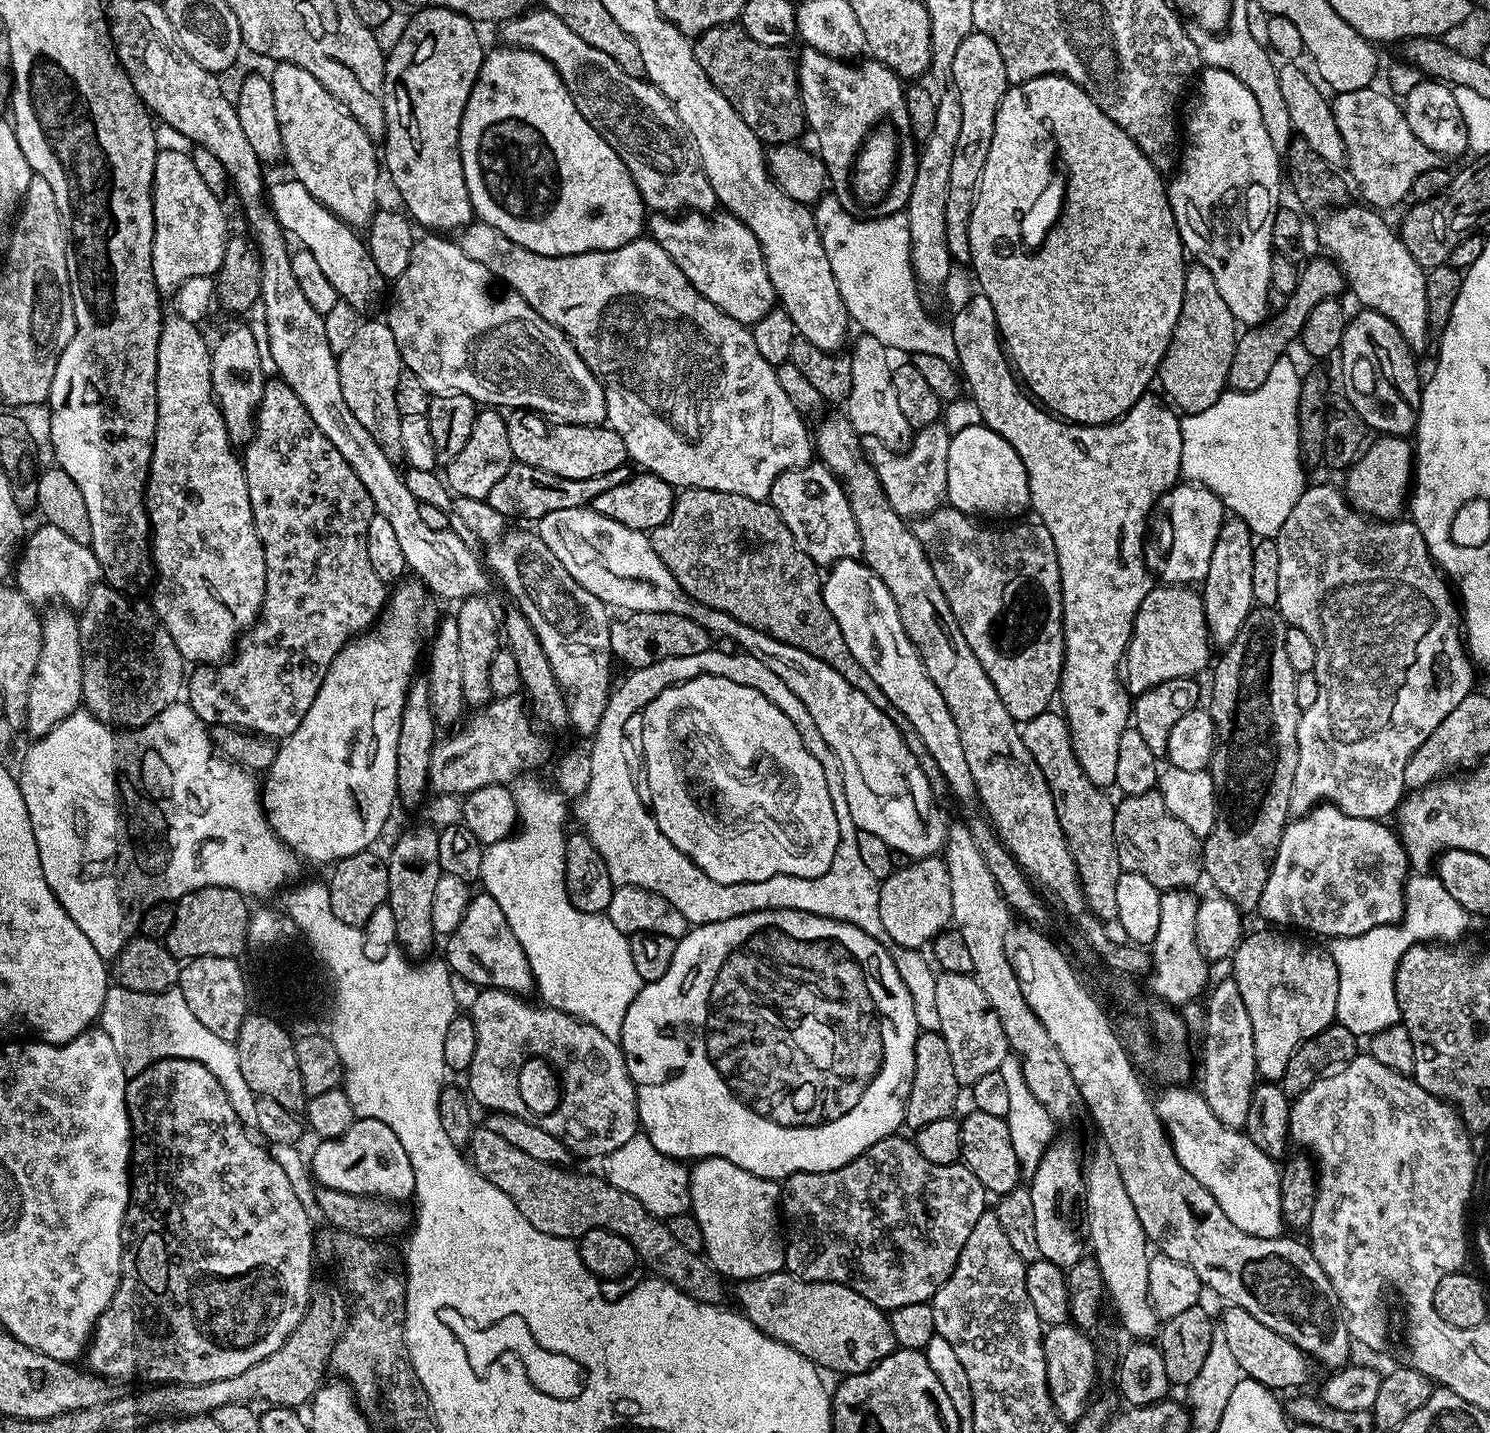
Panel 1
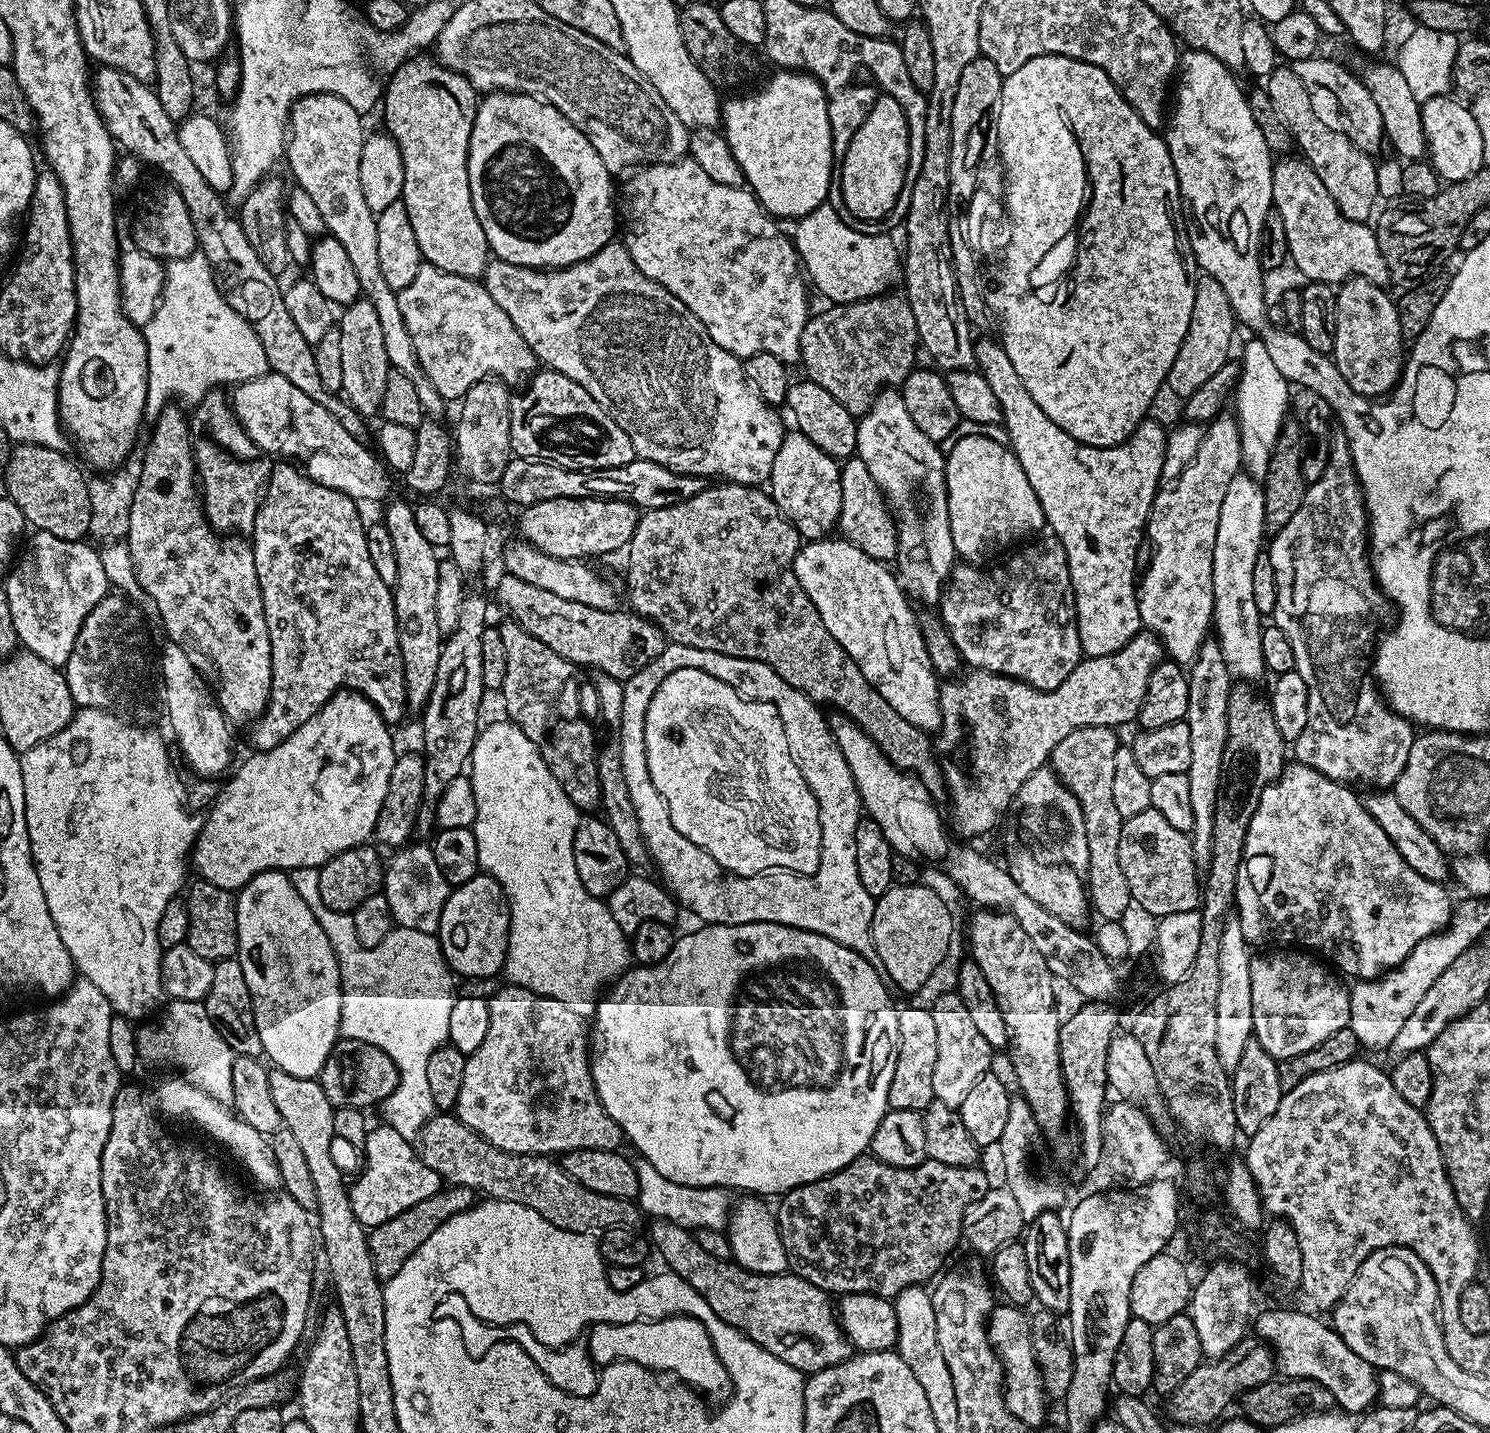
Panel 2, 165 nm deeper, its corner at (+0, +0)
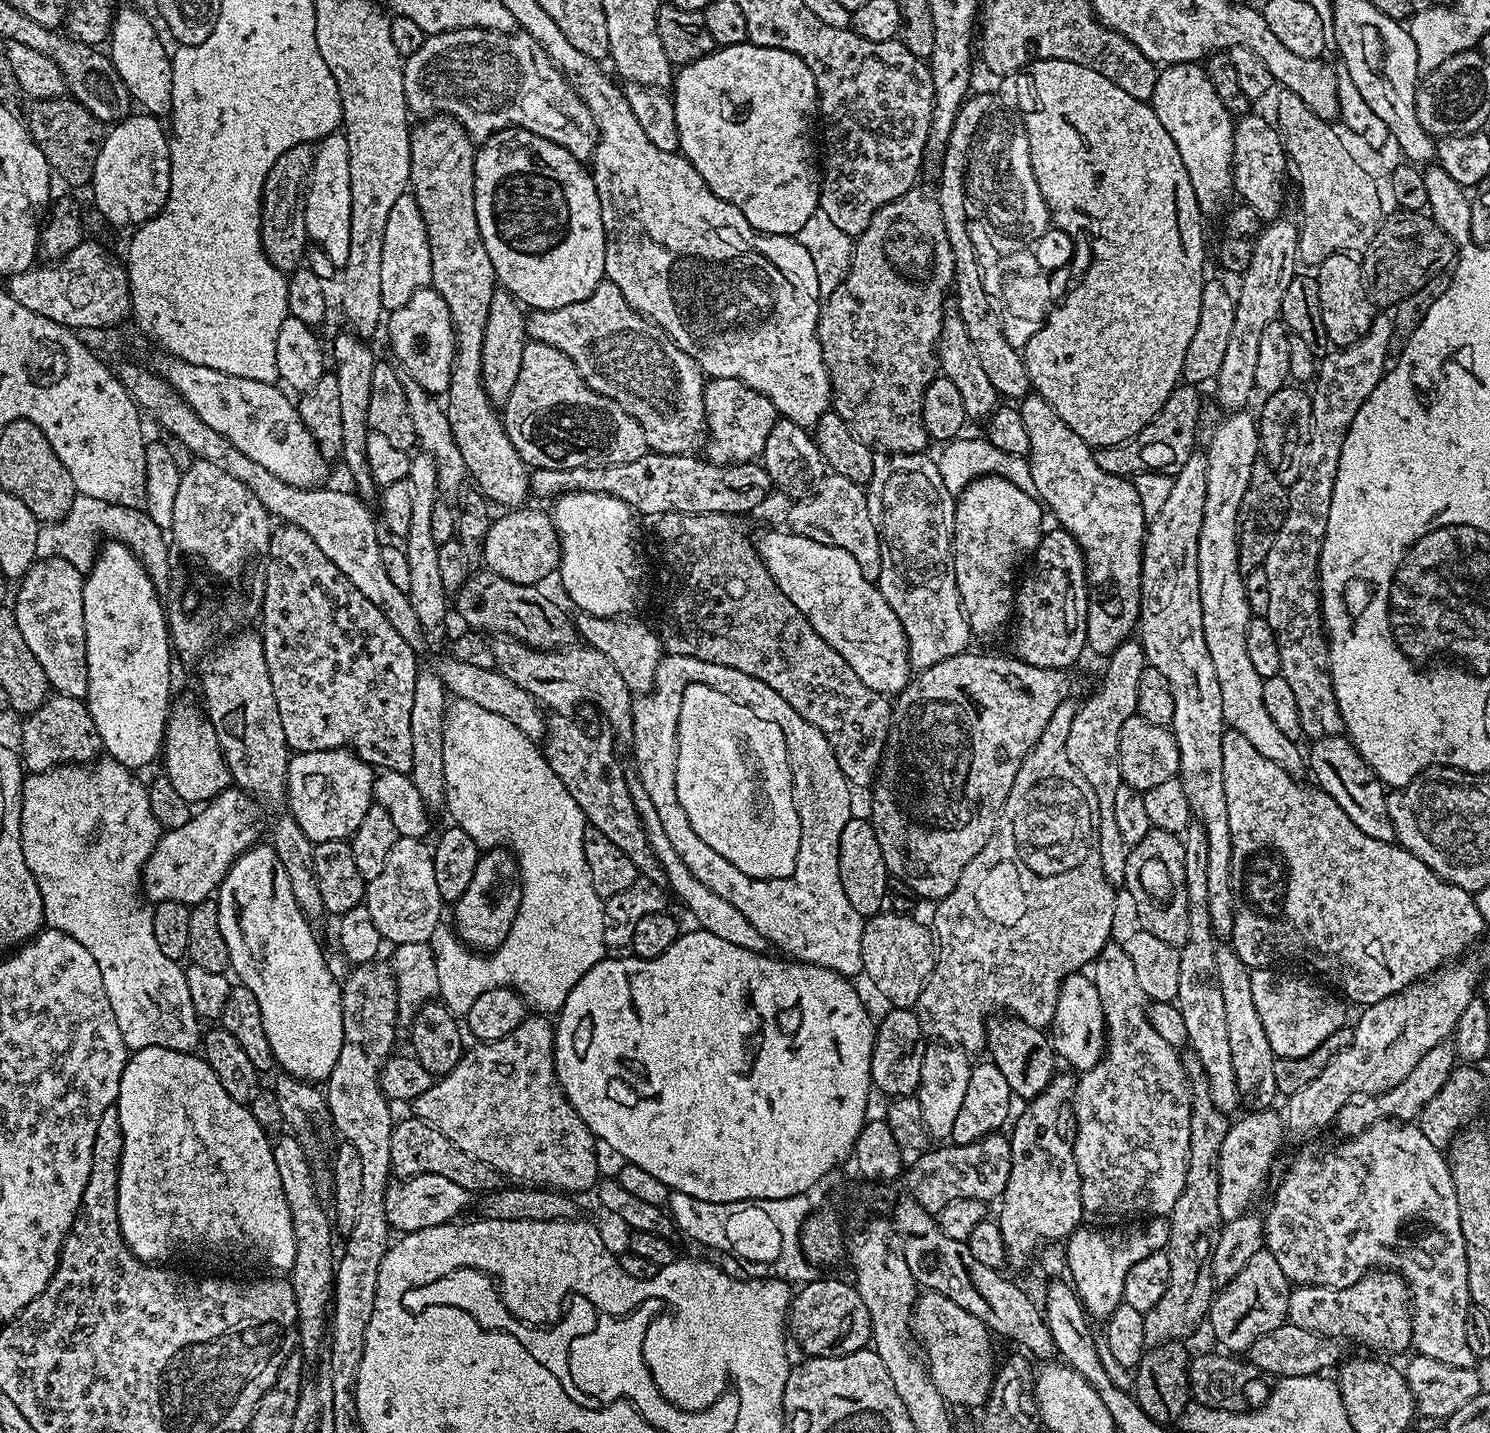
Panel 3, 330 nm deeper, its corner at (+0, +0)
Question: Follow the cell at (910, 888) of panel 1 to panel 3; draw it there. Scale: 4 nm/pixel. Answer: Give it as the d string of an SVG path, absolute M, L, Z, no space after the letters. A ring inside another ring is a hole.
M881 911L879 914L867 917L864 929L859 929L858 943L862 946L863 975L872 979L872 984L885 996L887 1002L894 1008L912 1008L916 999L924 993L924 986L928 982L928 975L936 964L936 949L934 936L927 927L924 928L916 920L908 916L899 916L896 912Z

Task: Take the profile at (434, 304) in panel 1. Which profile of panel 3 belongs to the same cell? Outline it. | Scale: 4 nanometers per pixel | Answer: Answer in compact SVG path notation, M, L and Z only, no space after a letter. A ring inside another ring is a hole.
M431 286L418 290L406 306L398 306L398 310L387 313L386 328L387 324L388 344L396 355L395 363L402 369L403 375L418 382L418 386L430 394L447 393L452 363L456 357L456 328L440 293Z

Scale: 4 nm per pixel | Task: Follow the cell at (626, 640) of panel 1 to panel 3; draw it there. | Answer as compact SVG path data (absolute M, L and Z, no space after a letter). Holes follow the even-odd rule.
M487 570L476 571L473 571L469 575L468 581L454 593L455 615L457 612L468 623L465 625L469 629L483 630L488 634L512 636L515 640L520 640L523 644L528 644L532 648L542 648L545 650L559 650L569 647L575 641L572 639L577 639L578 628L574 620L571 620L546 593L539 592L541 589L537 585L510 582L510 578L502 578L498 574Z

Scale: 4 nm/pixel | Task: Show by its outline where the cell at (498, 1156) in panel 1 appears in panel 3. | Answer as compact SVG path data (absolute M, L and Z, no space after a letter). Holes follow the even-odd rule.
M415 1118L404 1120L401 1124L399 1121L393 1127L390 1138L390 1162L392 1171L397 1177L421 1176L427 1172L440 1174L442 1178L450 1178L450 1182L462 1186L462 1190L466 1190L469 1194L495 1192L502 1184L500 1173L486 1166L486 1162L478 1162L478 1158L458 1150L458 1146L454 1146L454 1142L446 1138L446 1134L442 1134L425 1120Z

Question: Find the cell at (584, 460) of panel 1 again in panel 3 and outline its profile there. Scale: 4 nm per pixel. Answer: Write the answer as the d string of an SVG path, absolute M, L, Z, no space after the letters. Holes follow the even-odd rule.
M537 340L524 345L518 382L514 382L514 390L510 390L510 398L502 406L502 419L514 450L532 470L586 466L586 444L602 444L606 448L598 464L634 462L649 451L646 434L642 434L642 426L634 417L626 414L618 402L590 390L562 350ZM526 422L546 424L538 434L538 444L526 436Z

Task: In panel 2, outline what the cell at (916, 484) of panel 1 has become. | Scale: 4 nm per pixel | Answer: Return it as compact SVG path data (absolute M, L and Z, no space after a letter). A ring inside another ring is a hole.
M858 458L843 461L840 470L842 482L842 510L838 532L845 540L858 546L870 558L881 562L892 562L896 559L896 526L889 507L882 503L880 487L874 482L870 470L866 470L866 462Z

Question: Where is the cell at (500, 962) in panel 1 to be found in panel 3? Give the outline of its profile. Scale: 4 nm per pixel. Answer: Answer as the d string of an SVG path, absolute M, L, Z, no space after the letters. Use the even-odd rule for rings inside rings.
M504 846L487 849L474 870L474 878L470 878L470 886L466 886L466 894L454 901L456 935L471 949L494 953L510 934L510 926L514 926L521 898L520 866L515 856Z

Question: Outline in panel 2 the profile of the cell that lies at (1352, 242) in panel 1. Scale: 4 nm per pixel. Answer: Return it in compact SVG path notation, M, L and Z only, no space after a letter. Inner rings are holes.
M1280 158L1272 166L1272 206L1282 216L1283 225L1286 230L1286 242L1288 243L1288 254L1291 263L1296 263L1296 268L1308 282L1318 284L1330 284L1339 286L1349 276L1361 276L1370 282L1381 286L1389 283L1388 267L1386 258L1382 258L1382 250L1378 246L1375 227L1363 220L1351 220L1346 218L1330 198L1326 186L1322 186L1322 178L1314 174L1307 160L1295 158Z

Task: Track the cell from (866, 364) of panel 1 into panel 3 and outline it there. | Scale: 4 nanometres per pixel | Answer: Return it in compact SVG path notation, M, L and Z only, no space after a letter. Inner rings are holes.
M893 452L891 454L876 454L873 458L873 477L866 485L868 494L868 505L870 506L870 518L880 535L880 549L882 550L882 570L878 587L882 598L890 602L890 608L894 614L898 614L898 622L902 622L902 630L908 639L908 657L912 663L913 669L923 670L942 662L951 656L957 656L959 652L965 651L969 647L970 629L968 627L968 618L964 614L964 608L960 605L960 595L958 586L954 578L954 566L952 565L952 531L956 521L956 500L950 490L946 490L946 485L942 482L942 474L938 470L936 460L928 457L924 452Z

